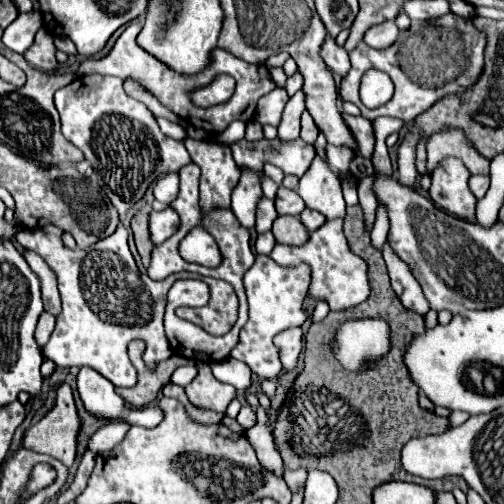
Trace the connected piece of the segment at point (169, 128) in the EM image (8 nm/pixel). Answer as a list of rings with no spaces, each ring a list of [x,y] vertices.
[[[158,118],[158,124],[160,124],[160,128],[162,128],[162,132],[166,134],[166,136],[170,136],[170,138],[174,138],[174,140],[178,140],[178,142],[182,142],[182,140],[186,140],[186,130],[180,126],[180,124],[176,124],[176,122],[170,122],[170,120],[166,120],[166,118]]]

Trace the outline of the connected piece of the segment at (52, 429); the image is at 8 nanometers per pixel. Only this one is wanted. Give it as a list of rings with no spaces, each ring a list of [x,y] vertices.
[[[62,382],[58,386],[58,404],[26,432],[24,446],[54,456],[66,466],[74,464],[76,440],[80,432],[80,416],[74,404],[72,388]]]

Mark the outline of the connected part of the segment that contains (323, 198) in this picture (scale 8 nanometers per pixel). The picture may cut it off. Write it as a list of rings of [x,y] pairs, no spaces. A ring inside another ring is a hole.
[[[314,158],[308,172],[300,178],[300,198],[308,208],[322,212],[328,220],[346,216],[346,202],[342,198],[342,186],[338,174],[322,158]]]

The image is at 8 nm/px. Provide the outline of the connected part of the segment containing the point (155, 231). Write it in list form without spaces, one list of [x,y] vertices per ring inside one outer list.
[[[168,206],[162,212],[152,212],[150,214],[150,234],[154,244],[162,244],[168,240],[180,226],[180,216]]]

